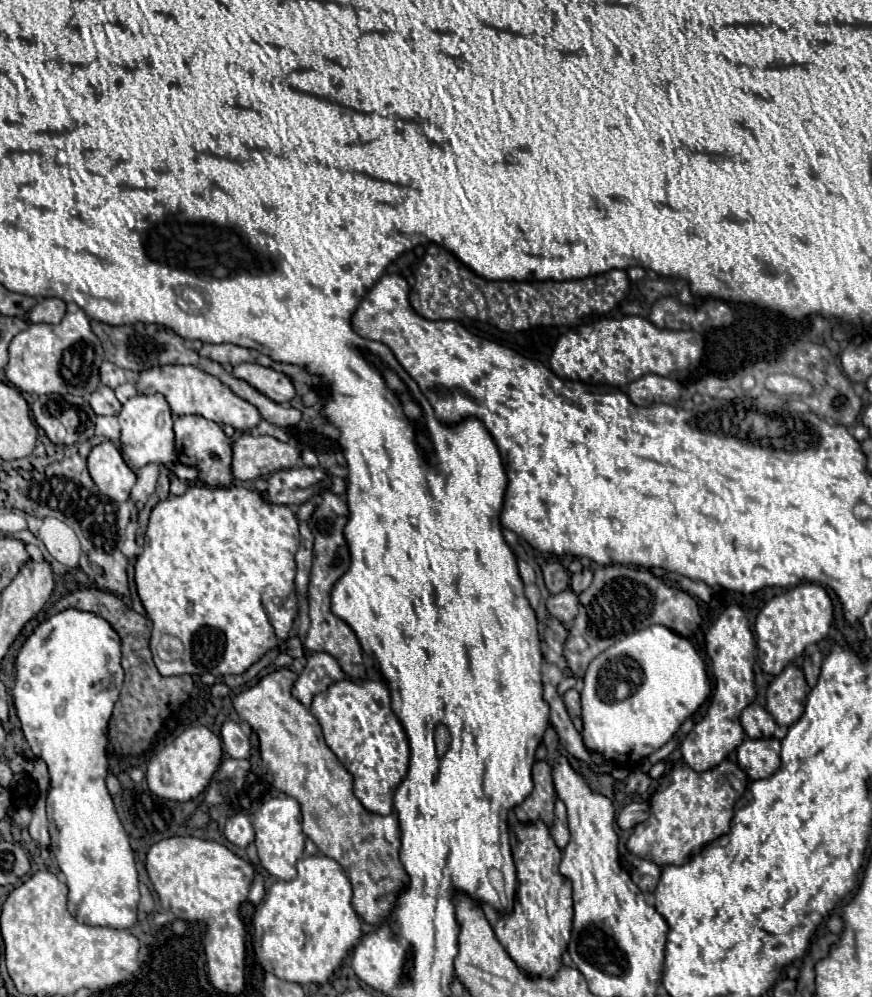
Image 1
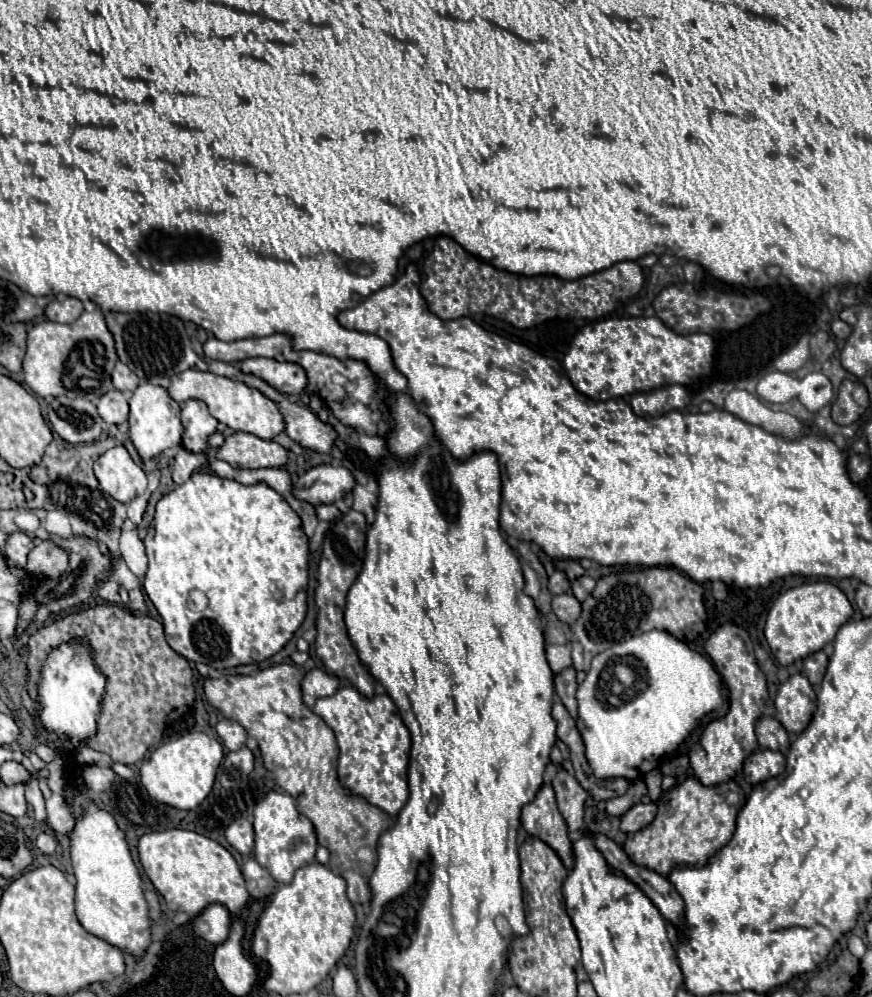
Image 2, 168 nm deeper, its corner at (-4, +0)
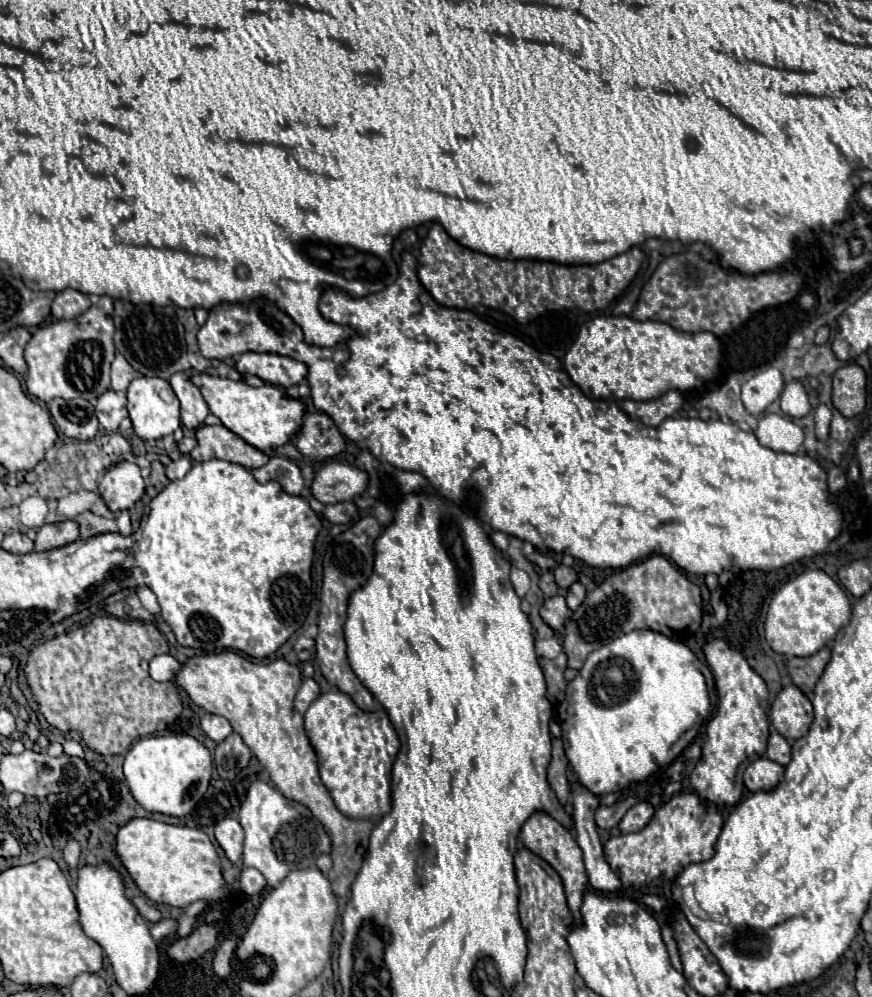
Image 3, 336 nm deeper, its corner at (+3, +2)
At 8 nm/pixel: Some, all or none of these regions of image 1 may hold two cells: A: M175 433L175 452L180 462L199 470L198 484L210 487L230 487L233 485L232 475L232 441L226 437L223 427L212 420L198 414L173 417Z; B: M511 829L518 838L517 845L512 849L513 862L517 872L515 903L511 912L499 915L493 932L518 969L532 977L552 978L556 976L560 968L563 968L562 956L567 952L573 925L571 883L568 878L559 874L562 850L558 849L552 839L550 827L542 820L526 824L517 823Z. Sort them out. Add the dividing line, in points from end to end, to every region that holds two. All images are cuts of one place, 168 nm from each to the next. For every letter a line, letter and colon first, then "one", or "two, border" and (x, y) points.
A: one
B: one

